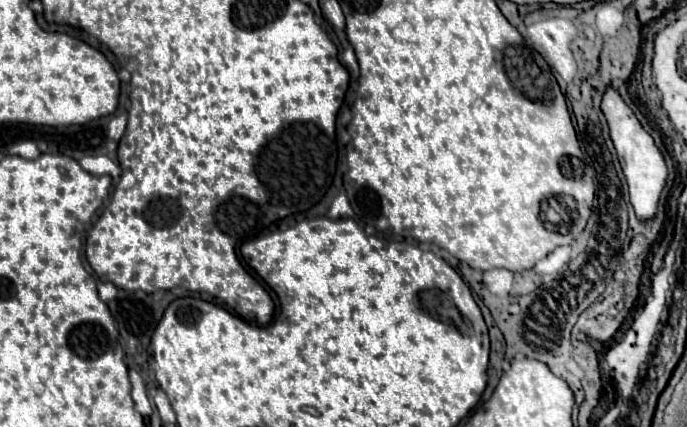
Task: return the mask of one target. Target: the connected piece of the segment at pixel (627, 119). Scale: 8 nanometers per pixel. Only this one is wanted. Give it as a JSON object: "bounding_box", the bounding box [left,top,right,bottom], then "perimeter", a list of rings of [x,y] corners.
{"bounding_box":[602,85,668,221],"perimeter":[[[608,85],[606,93],[602,97],[602,113],[608,121],[610,139],[616,147],[618,161],[622,165],[622,171],[624,171],[628,187],[630,187],[630,201],[634,205],[634,211],[636,211],[638,219],[646,221],[646,219],[654,217],[654,213],[656,213],[658,197],[662,193],[662,187],[664,187],[664,181],[666,181],[666,175],[668,175],[664,157],[660,153],[660,149],[656,147],[654,139],[644,131],[644,127],[640,125],[640,121],[632,113],[632,109],[624,103],[618,89],[614,89],[612,85]]]}

